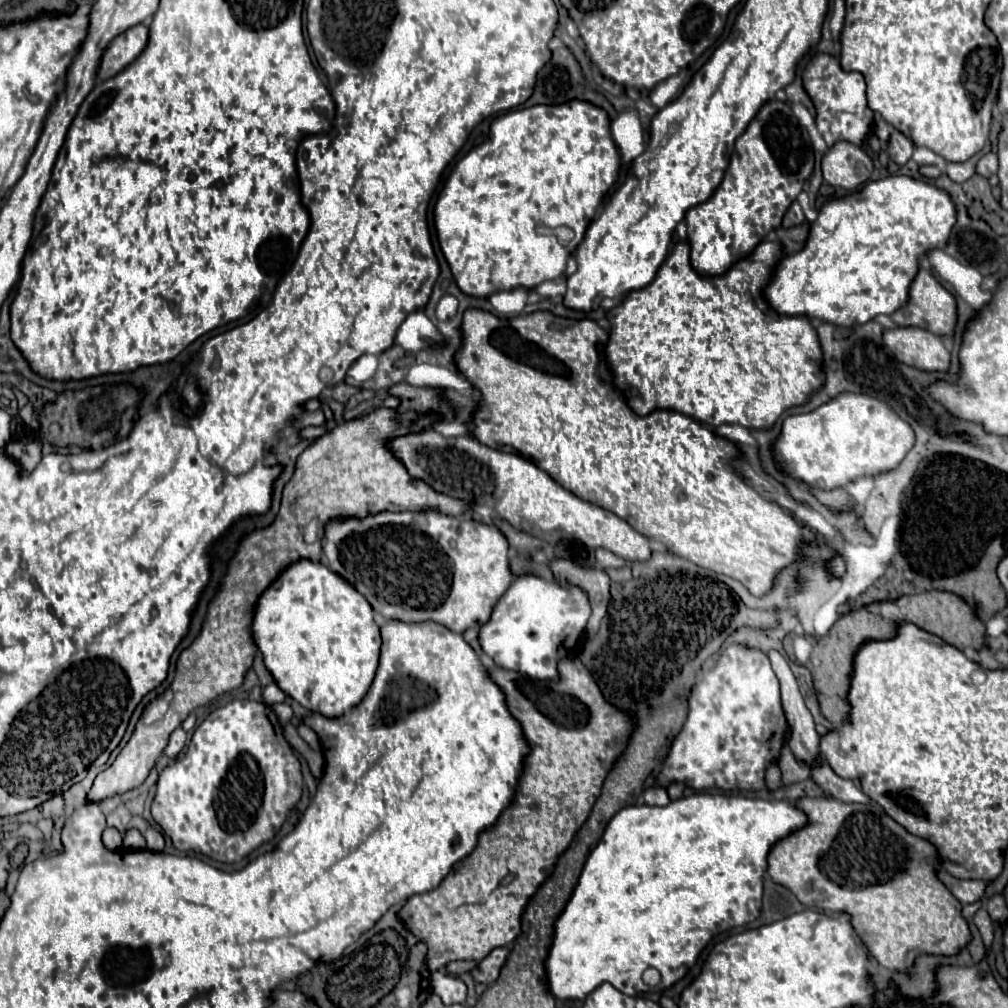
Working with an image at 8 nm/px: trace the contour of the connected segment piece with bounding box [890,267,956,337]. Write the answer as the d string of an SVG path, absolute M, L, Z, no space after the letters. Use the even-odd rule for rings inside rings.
M924 267L918 269L916 277L912 279L910 283L910 289L908 289L908 301L890 315L892 323L898 325L898 327L926 327L928 331L936 333L936 335L942 335L942 337L948 337L952 335L954 331L954 323L956 323L956 301L954 297L932 277L932 273Z

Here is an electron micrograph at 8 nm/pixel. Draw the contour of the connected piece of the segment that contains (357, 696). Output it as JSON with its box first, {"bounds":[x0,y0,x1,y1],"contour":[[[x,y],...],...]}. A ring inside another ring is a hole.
{"bounds":[252,559,382,717],"contour":[[[310,559],[290,563],[258,597],[252,615],[252,639],[278,687],[308,711],[326,717],[344,715],[350,707],[354,707],[354,703],[362,701],[362,695],[366,695],[374,679],[382,643],[370,603],[366,603],[366,599],[354,591],[350,583],[334,575],[326,565]]]}

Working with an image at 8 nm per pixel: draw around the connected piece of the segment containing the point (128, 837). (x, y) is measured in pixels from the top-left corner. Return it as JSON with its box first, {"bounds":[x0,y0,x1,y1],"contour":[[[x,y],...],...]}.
{"bounds":[124,829,146,849],"contour":[[[128,829],[126,835],[124,835],[124,847],[126,849],[144,849],[146,839],[138,829]]]}

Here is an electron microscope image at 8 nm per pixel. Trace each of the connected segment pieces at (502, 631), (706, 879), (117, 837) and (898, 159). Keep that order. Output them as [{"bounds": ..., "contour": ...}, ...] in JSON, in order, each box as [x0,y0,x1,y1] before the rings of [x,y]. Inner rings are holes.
[{"bounds":[478,575,590,679],"contour":[[[522,575],[498,599],[498,603],[492,609],[490,619],[484,625],[480,625],[478,643],[482,651],[494,659],[498,667],[524,673],[532,679],[558,679],[556,665],[560,659],[574,655],[574,647],[576,651],[580,651],[582,633],[584,633],[588,617],[590,617],[590,603],[588,603],[586,593],[580,591],[578,587],[560,587],[556,581],[550,583],[534,575]]]},{"bounds":[544,793,806,1001],"contour":[[[696,793],[696,795],[690,795],[690,797],[682,797],[682,799],[670,801],[664,807],[634,805],[634,807],[620,809],[608,821],[600,843],[588,855],[588,859],[586,859],[586,863],[582,867],[582,873],[578,877],[578,883],[576,883],[576,887],[574,887],[566,907],[562,909],[562,913],[558,915],[558,919],[554,923],[552,947],[550,947],[548,957],[544,961],[548,991],[558,1001],[576,1001],[576,999],[586,999],[598,985],[610,983],[618,991],[622,991],[624,995],[634,995],[638,991],[650,991],[650,987],[642,981],[642,973],[648,967],[654,967],[654,969],[660,971],[660,989],[668,989],[670,985],[674,985],[678,979],[682,979],[686,975],[686,971],[696,963],[700,951],[708,945],[708,941],[712,937],[716,937],[718,933],[728,931],[732,927],[742,927],[746,923],[752,923],[760,915],[760,907],[762,907],[762,875],[766,873],[768,851],[770,851],[770,847],[778,839],[790,835],[792,831],[800,829],[802,825],[806,825],[806,815],[794,803],[788,803],[788,801],[766,801],[766,799],[748,799],[748,797],[732,797],[732,795],[708,795],[708,793],[704,795],[704,793]]]},{"bounds":[102,827,122,851],"contour":[[[106,827],[104,835],[102,835],[102,841],[104,841],[104,845],[106,845],[108,849],[112,849],[112,851],[122,849],[122,835],[120,835],[120,831],[114,829],[114,827]]]},{"bounds":[888,129,914,165],"contour":[[[892,129],[890,139],[888,139],[888,153],[890,153],[894,163],[904,165],[914,153],[914,143],[908,137],[904,137],[900,131]]]}]

